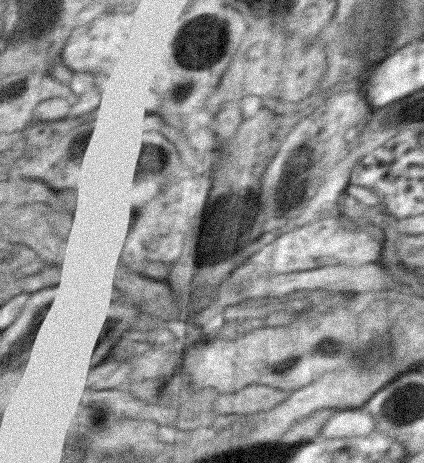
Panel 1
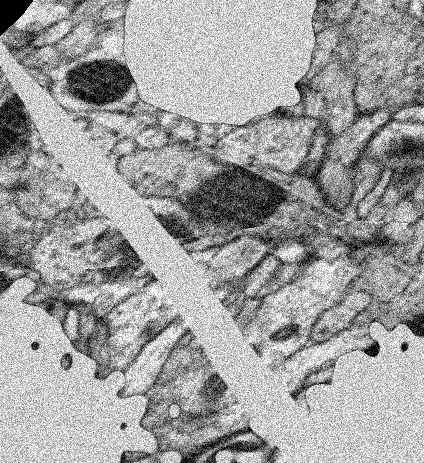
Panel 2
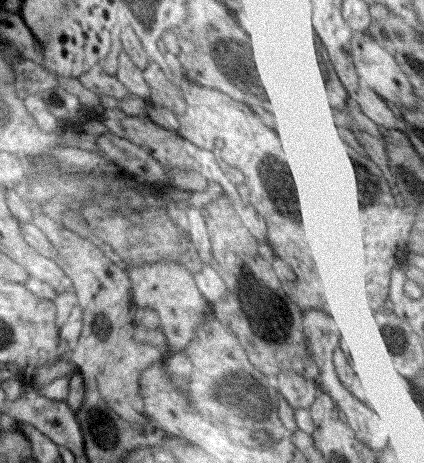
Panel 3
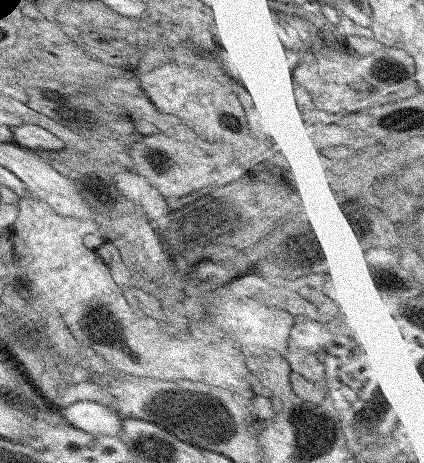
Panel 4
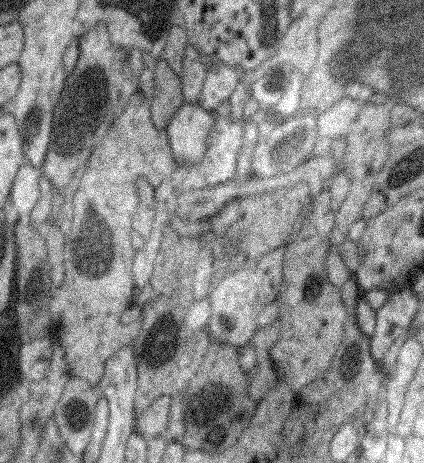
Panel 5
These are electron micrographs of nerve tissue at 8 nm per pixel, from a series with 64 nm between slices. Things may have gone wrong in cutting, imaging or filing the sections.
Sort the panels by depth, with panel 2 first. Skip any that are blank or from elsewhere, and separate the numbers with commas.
2, 1, 4, 5, 3

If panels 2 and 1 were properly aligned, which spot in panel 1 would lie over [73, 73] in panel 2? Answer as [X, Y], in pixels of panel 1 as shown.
[203, 19]

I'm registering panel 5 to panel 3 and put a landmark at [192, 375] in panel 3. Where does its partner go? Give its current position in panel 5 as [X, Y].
[247, 375]

